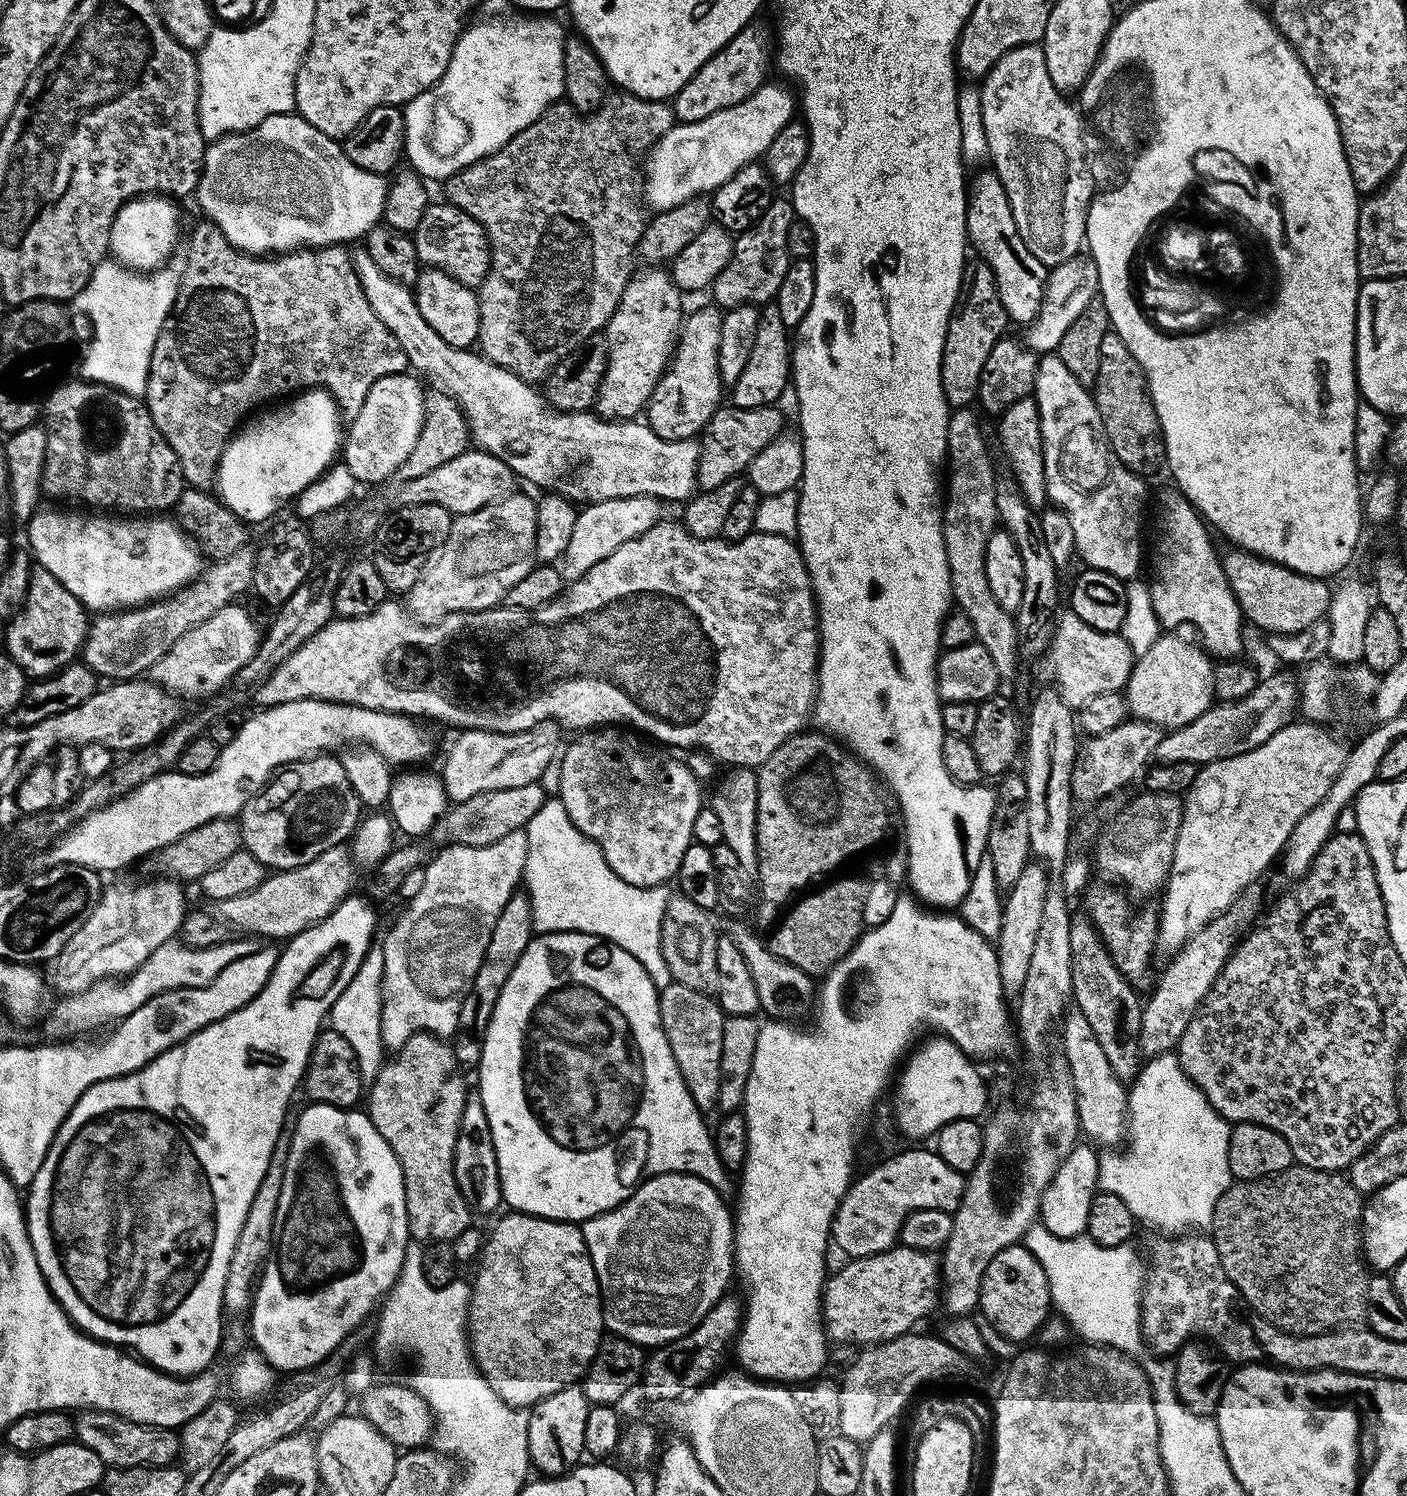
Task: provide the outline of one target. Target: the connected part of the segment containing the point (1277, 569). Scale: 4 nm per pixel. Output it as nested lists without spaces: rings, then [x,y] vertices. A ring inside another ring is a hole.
[[[1243,548],[1228,551],[1232,552],[1222,556],[1225,576],[1249,625],[1261,628],[1264,634],[1292,635],[1327,617],[1333,591],[1327,579],[1295,572]]]

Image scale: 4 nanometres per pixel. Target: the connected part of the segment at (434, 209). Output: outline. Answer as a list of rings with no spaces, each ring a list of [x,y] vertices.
[[[444,200],[438,204],[430,202],[423,211],[421,221],[415,227],[412,237],[416,257],[421,265],[448,272],[456,281],[471,288],[488,275],[491,245],[488,243],[487,229],[472,215],[466,214],[453,204]]]

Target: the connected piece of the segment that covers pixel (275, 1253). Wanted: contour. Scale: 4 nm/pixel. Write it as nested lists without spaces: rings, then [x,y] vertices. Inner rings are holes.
[[[309,1103],[301,1111],[294,1129],[294,1136],[290,1143],[290,1152],[286,1157],[285,1177],[282,1181],[282,1190],[278,1197],[277,1213],[274,1214],[273,1242],[270,1257],[264,1263],[263,1271],[259,1275],[255,1286],[254,1299],[250,1307],[252,1314],[252,1332],[250,1328],[250,1340],[253,1340],[255,1351],[259,1352],[273,1369],[284,1372],[303,1373],[304,1369],[312,1368],[324,1361],[332,1351],[346,1338],[355,1332],[361,1324],[369,1319],[372,1307],[381,1298],[387,1297],[396,1279],[400,1277],[400,1271],[404,1265],[404,1255],[410,1243],[408,1231],[408,1215],[406,1214],[406,1190],[402,1178],[402,1166],[398,1166],[398,1158],[390,1146],[386,1146],[386,1138],[374,1130],[367,1111],[349,1110],[347,1108],[335,1108],[329,1104]],[[292,1236],[300,1248],[317,1248],[317,1252],[292,1252]]]

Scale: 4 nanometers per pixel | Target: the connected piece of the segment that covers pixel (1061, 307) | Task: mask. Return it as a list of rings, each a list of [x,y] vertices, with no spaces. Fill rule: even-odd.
[[[1077,254],[1066,262],[1059,264],[1049,271],[1045,284],[1043,302],[1040,313],[1025,327],[1024,341],[1037,354],[1050,354],[1057,351],[1061,340],[1071,323],[1092,304],[1099,295],[1100,279],[1098,278],[1097,263],[1088,254]]]

